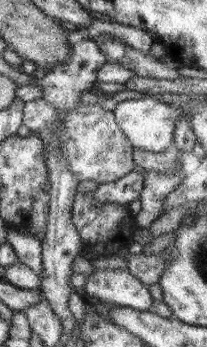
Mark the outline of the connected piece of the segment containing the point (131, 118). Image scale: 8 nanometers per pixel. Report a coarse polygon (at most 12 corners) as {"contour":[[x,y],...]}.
{"contour":[[156,95],[118,102],[112,112],[131,145],[173,146],[179,107]]}

